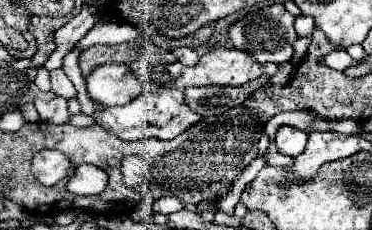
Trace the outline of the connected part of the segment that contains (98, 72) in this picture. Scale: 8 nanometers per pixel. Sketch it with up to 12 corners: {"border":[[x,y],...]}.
{"border":[[103,64],[85,78],[91,100],[125,104],[155,84],[127,64]]}

